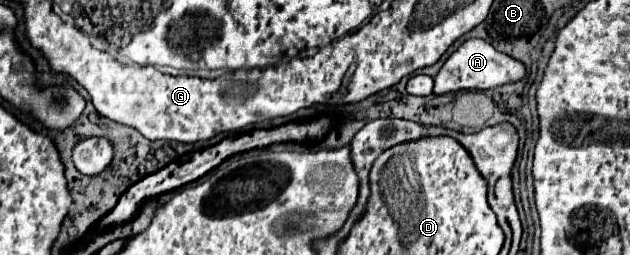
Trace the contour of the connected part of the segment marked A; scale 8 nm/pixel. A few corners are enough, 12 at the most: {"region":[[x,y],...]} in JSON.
{"region":[[465,40],[435,76],[435,94],[519,82],[525,64]]}

